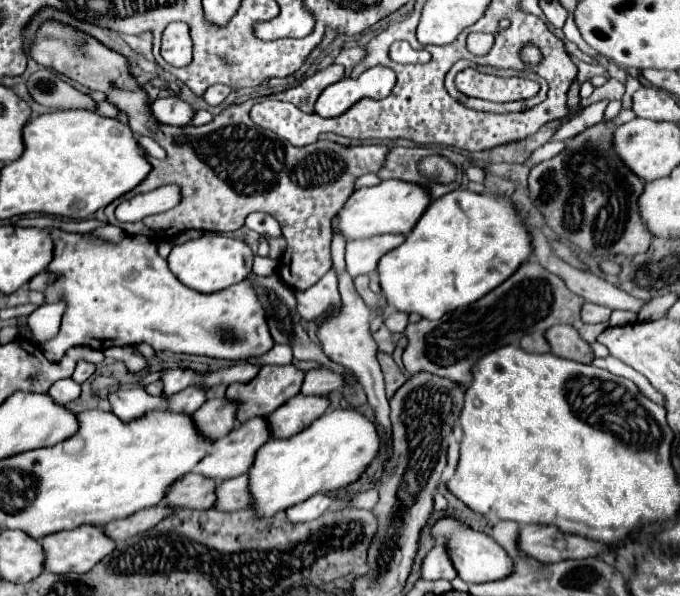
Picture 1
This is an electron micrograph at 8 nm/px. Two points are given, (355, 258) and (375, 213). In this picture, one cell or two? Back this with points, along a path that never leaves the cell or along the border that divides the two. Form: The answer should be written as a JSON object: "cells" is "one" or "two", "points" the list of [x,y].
{"cells":"two","points":[[347,241],[365,239],[368,237],[383,235],[386,233],[407,235]]}

